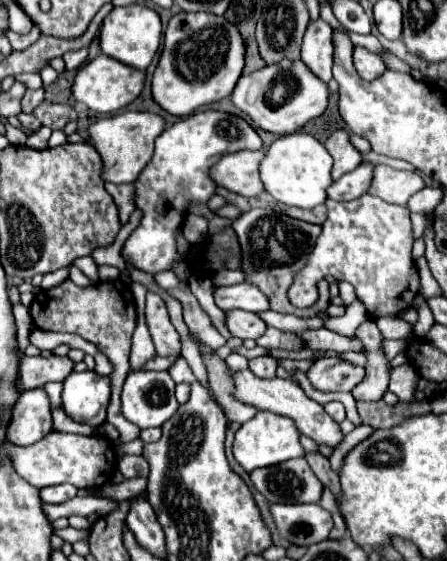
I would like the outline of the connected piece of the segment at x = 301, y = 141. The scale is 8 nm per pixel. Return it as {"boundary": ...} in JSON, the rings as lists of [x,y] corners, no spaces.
{"boundary":[[[296,131],[276,139],[266,149],[264,159],[260,161],[260,179],[264,183],[264,189],[276,201],[300,209],[312,209],[326,201],[326,189],[332,183],[330,169],[332,169],[332,157],[328,155],[326,147],[312,135]]]}

